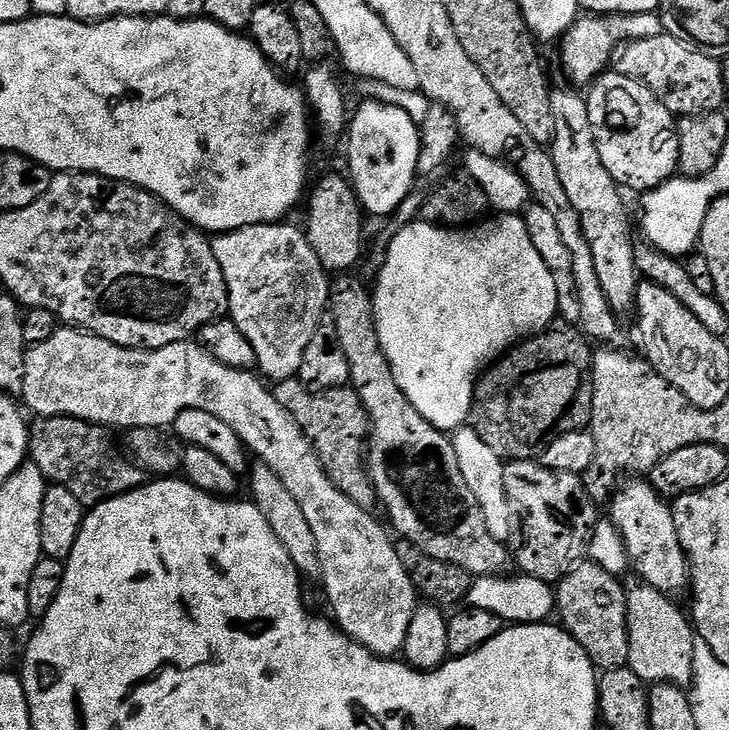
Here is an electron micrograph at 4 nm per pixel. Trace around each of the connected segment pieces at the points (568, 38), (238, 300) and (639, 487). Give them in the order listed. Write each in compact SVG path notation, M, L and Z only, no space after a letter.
M656 12L634 14L633 16L588 14L578 19L572 28L564 33L562 43L559 45L559 47L561 46L560 64L564 67L565 74L574 83L588 86L613 63L614 53L625 41L631 42L663 35L665 35L664 18Z
M288 223L255 224L254 226L239 228L233 232L221 232L211 237L214 258L218 258L218 266L222 266L222 274L226 278L226 286L228 287L228 316L236 323L238 330L242 330L242 334L246 334L246 339L250 341L250 346L254 346L256 368L272 382L291 380L299 373L302 366L302 354L306 354L306 346L310 346L310 338L314 338L314 330L318 330L318 326L325 319L326 313L330 308L329 273L324 271L322 262L318 262L318 254L314 254L307 235L301 229L299 232L294 225Z
M647 479L633 480L636 480L633 484L628 484L625 488L623 485L613 495L610 501L610 520L620 532L627 559L633 565L636 563L636 572L644 579L643 583L658 592L676 594L672 592L680 592L689 587L690 569L688 554L678 536L669 501L657 494Z

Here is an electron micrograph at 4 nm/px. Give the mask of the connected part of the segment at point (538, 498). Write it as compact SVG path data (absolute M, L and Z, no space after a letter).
M510 460L504 466L506 498L510 502L514 527L510 541L510 556L519 571L526 576L555 585L589 555L598 515L597 501L590 498L583 479L569 472L555 472L536 460Z

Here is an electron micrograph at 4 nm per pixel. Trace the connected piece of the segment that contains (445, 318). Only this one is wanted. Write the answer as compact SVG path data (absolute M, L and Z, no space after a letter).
M496 214L493 220L485 219L475 226L463 228L439 228L437 224L413 222L403 225L400 233L387 245L388 257L380 271L380 277L374 281L374 303L376 305L376 329L382 342L382 350L394 370L394 382L402 386L402 394L410 398L414 410L426 418L436 428L445 434L455 433L469 423L472 414L472 395L476 382L503 357L509 348L515 348L522 340L530 336L539 336L541 332L552 327L558 313L558 290L554 290L554 278L550 270L546 270L546 262L542 262L542 254L534 250L534 242L530 242L530 230L526 230L526 222L520 214Z

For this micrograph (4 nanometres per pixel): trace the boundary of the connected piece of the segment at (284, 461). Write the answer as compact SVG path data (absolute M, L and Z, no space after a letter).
M61 326L50 338L46 338L46 342L33 344L25 351L22 400L25 400L23 403L26 408L28 403L27 411L36 412L34 414L37 417L73 416L91 424L103 425L109 430L168 428L175 425L182 410L206 410L206 414L222 418L222 422L226 422L226 426L238 434L249 453L259 463L270 466L278 478L282 478L286 490L294 494L298 506L302 506L306 513L310 530L318 542L319 579L324 580L324 592L332 607L331 615L340 631L370 650L373 656L399 657L404 651L406 630L410 630L410 618L414 618L418 607L418 593L402 562L398 562L393 537L383 523L380 525L372 517L373 513L369 509L350 502L350 498L346 498L346 494L334 486L298 422L294 422L291 414L276 401L275 391L267 386L259 375L222 366L222 362L215 360L196 342L183 340L147 352L141 348L123 348L90 332Z

